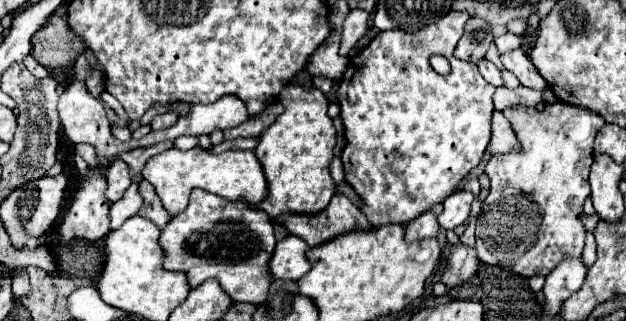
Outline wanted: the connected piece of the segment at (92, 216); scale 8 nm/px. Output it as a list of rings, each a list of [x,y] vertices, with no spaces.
[[[82,179],[72,205],[58,229],[64,243],[74,237],[100,241],[110,231],[110,201],[106,199],[106,179]]]

